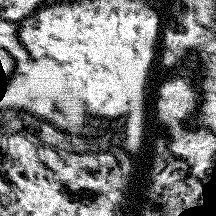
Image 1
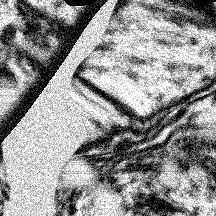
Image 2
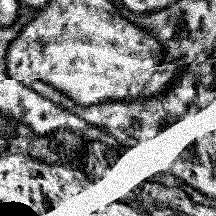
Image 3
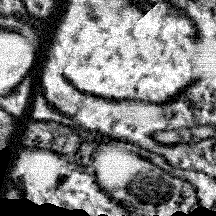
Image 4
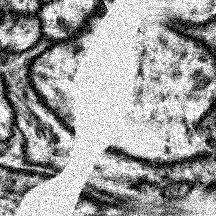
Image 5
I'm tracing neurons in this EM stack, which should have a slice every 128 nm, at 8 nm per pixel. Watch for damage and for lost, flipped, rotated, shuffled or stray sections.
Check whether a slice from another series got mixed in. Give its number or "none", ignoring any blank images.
none

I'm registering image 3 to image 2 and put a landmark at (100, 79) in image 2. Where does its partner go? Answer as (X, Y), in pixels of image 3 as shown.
(105, 87)

